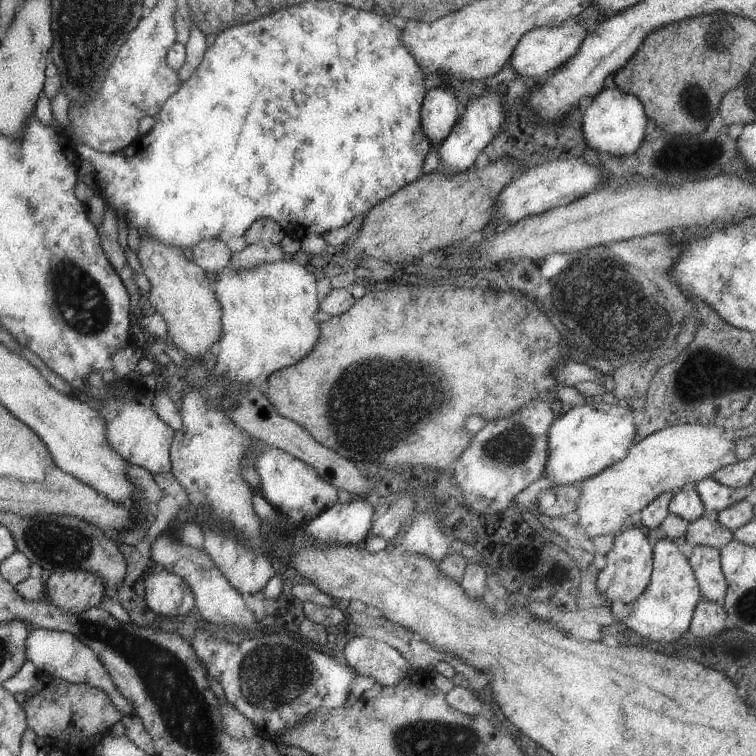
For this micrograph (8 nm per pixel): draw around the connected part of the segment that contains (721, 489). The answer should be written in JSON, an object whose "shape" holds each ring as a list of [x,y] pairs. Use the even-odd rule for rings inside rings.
{"shape":[[[712,476],[701,479],[695,484],[694,489],[697,491],[697,496],[701,499],[701,504],[704,510],[713,510],[721,512],[728,506],[743,500],[748,496],[749,490],[752,489],[750,485],[743,486],[743,488],[727,488],[719,484]]]}

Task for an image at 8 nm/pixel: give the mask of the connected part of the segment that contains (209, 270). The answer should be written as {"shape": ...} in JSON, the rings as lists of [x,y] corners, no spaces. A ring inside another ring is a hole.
{"shape":[[[199,239],[191,248],[193,262],[210,276],[219,273],[229,262],[231,252],[223,241],[217,239]]]}

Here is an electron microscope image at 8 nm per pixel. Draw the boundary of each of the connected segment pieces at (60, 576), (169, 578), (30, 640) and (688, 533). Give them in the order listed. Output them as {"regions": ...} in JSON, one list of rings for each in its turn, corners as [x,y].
{"regions":[[[[81,569],[52,573],[44,585],[44,597],[65,612],[83,612],[97,605],[105,595],[103,580]]],[[[165,570],[153,571],[145,577],[144,599],[149,610],[161,616],[181,616],[194,606],[193,591],[179,578]]],[[[38,627],[29,631],[25,639],[25,646],[25,658],[35,666],[37,677],[41,674],[47,674],[47,676],[53,676],[53,678],[59,678],[59,680],[65,680],[71,684],[84,684],[99,688],[99,690],[103,690],[107,694],[107,698],[111,700],[111,704],[122,715],[133,714],[131,702],[125,700],[119,694],[119,690],[115,688],[115,684],[111,682],[111,676],[107,674],[107,670],[103,668],[103,664],[95,656],[95,652],[87,648],[85,644],[81,644],[75,636],[71,636],[67,632]]],[[[699,517],[687,523],[684,537],[693,547],[701,545],[720,551],[732,539],[732,531],[721,526],[717,520]]]]}

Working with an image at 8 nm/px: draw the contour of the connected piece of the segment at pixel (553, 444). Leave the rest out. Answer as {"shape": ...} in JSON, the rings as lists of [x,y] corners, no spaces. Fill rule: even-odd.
{"shape":[[[592,398],[583,404],[575,406],[555,419],[548,428],[547,462],[543,468],[543,475],[547,477],[551,486],[577,485],[582,480],[595,476],[607,465],[621,460],[627,454],[629,445],[635,436],[636,425],[635,410],[617,406],[617,403],[607,398]]]}

